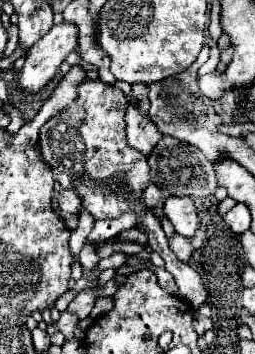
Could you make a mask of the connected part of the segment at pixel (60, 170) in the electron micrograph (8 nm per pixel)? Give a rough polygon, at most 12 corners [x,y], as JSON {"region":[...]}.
{"region":[[99,79],[41,127],[43,159],[93,217],[139,229],[179,297],[207,299],[143,205],[145,155],[125,139],[125,93]]}

